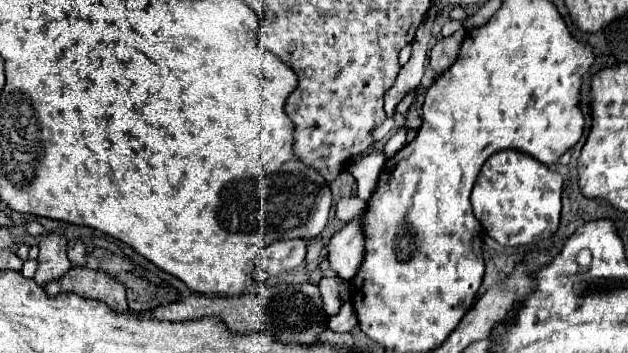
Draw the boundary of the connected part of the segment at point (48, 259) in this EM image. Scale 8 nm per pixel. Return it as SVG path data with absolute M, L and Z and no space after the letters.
M46 235L40 241L40 255L38 255L38 271L34 275L34 281L38 285L44 285L48 281L60 279L72 265L66 255L68 241L62 235Z

